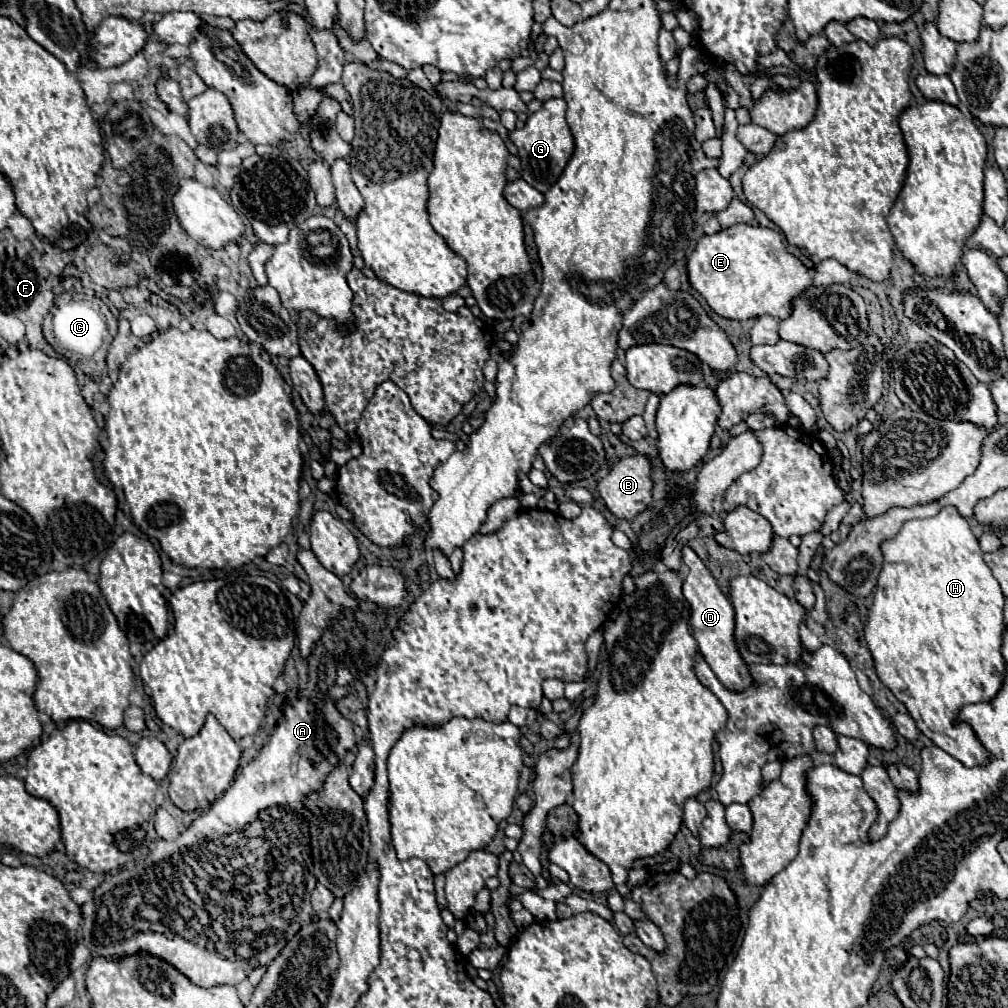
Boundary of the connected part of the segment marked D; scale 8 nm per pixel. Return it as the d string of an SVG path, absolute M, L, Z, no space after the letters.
M684 546L682 549L682 561L690 569L688 575L684 577L684 585L682 585L682 593L684 593L686 601L690 603L690 619L688 619L690 635L696 639L698 651L702 653L706 663L712 667L716 677L728 689L742 691L752 685L752 677L734 645L734 609L730 605L730 599L720 591L712 573L706 569L706 565L700 561L700 557L688 546Z

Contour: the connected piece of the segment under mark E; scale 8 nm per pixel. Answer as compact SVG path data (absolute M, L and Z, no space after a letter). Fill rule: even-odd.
M748 223L698 239L686 271L692 289L706 299L712 311L736 321L762 315L786 319L790 315L790 299L810 287L814 275L812 269L786 251L778 231Z

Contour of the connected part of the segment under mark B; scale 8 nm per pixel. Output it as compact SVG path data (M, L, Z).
M634 455L620 459L612 471L598 481L596 491L616 517L630 519L650 505L650 487L650 463L644 455Z

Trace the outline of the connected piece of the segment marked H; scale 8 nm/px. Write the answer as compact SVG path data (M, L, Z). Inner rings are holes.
M946 505L934 517L904 523L898 535L884 541L880 549L884 563L874 587L874 603L868 609L868 621L864 625L864 637L872 651L876 673L894 697L906 705L916 727L932 739L934 745L966 767L982 765L988 761L986 749L982 749L970 725L952 725L952 719L966 703L990 701L1002 685L1006 663L1000 647L1006 627L1002 623L1004 595L1000 585L982 559L978 539L956 507Z

